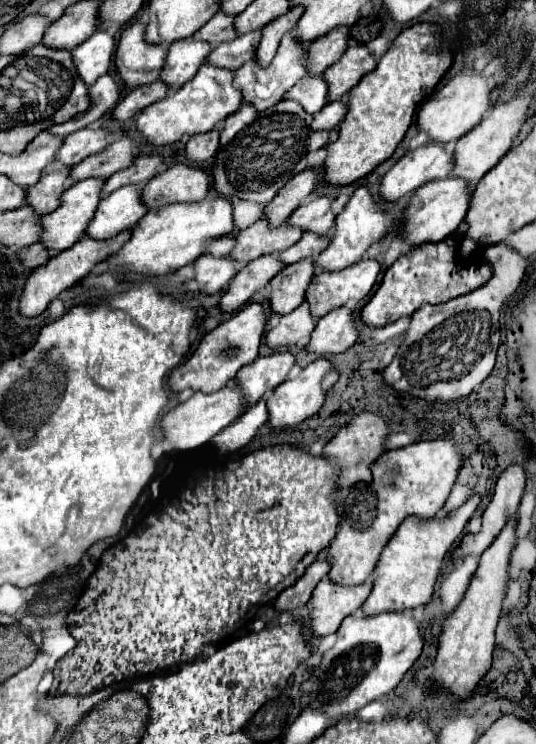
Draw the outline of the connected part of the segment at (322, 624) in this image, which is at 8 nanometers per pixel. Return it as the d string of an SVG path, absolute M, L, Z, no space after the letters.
M324 577L318 587L314 589L312 597L312 631L318 637L336 633L340 623L348 617L354 615L356 609L366 601L370 595L372 585L362 583L362 585L338 585Z

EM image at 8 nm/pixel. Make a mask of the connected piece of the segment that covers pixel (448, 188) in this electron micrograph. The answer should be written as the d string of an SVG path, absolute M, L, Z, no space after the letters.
M462 177L436 179L416 189L408 209L404 211L406 221L402 233L408 239L408 243L414 247L414 245L422 245L422 241L432 241L432 243L444 241L462 225L470 207L470 197L472 197L472 187Z

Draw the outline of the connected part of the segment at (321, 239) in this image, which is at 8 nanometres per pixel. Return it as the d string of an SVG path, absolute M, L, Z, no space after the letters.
M306 231L294 247L280 253L280 259L284 265L298 263L306 257L318 257L320 251L324 251L328 245L330 245L330 235L318 235L318 233Z

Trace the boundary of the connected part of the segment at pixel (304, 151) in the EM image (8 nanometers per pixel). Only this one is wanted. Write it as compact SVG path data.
M284 99L282 103L270 107L268 111L256 111L252 103L242 103L240 109L226 117L224 129L220 135L220 149L212 167L214 189L230 199L250 199L256 203L270 203L274 195L300 171L308 167L308 153L330 143L330 131L314 131L312 115L302 109L300 103Z

